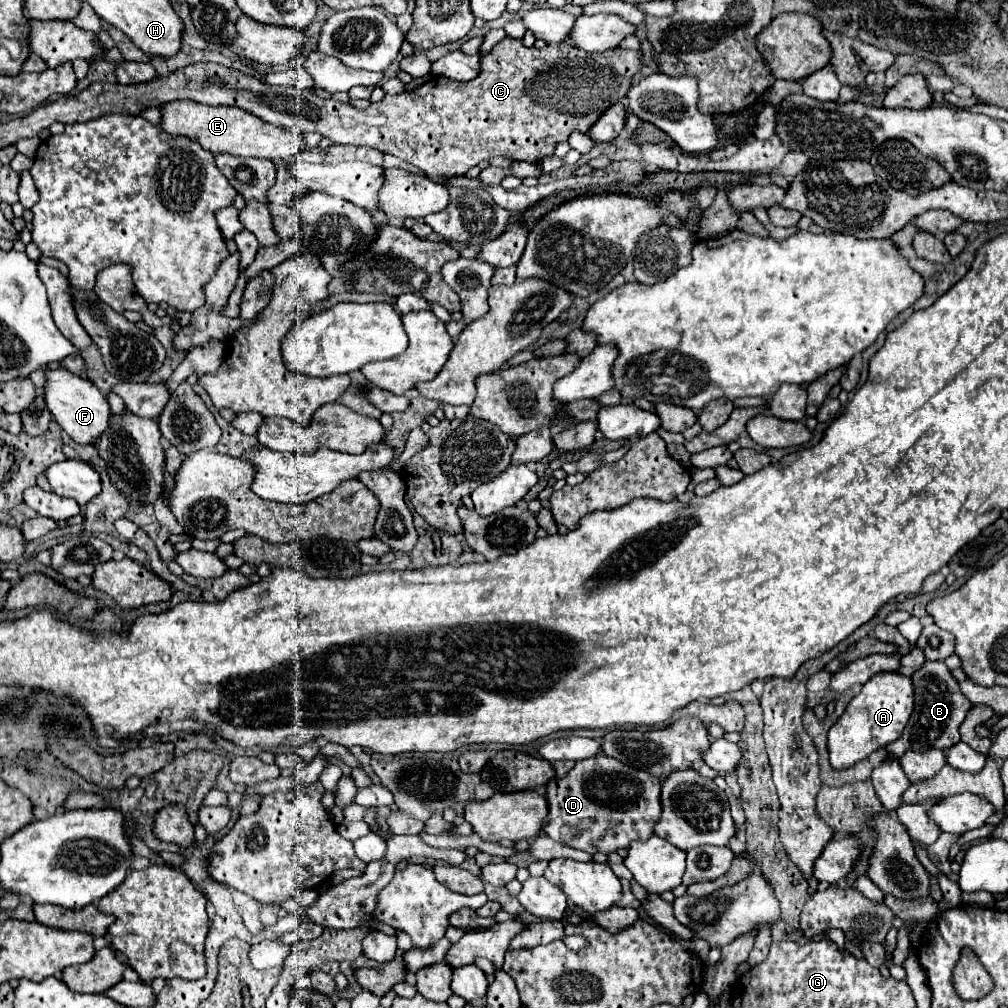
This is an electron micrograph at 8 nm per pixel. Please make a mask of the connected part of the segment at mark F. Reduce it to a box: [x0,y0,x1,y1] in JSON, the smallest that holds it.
[46,368,112,444]

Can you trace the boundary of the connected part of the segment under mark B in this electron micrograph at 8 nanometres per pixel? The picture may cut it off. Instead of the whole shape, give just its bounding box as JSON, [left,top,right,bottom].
[886,662,972,758]

